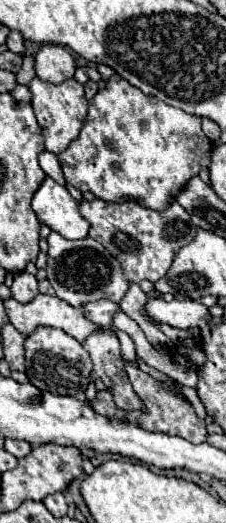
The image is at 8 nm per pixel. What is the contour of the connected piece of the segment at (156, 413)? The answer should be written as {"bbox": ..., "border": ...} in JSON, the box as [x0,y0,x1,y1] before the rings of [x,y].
{"bbox":[91,363,207,443],"border":[[[125,363],[127,367],[127,375],[129,375],[129,381],[135,389],[135,393],[141,397],[141,401],[145,403],[145,411],[133,411],[133,413],[125,413],[125,411],[119,411],[113,403],[113,397],[111,393],[105,389],[105,391],[99,391],[95,401],[91,401],[91,407],[99,413],[99,415],[107,415],[107,417],[117,417],[121,421],[131,421],[131,423],[137,423],[141,425],[143,429],[147,431],[159,431],[159,433],[167,433],[167,435],[179,435],[191,443],[203,443],[205,441],[205,435],[207,435],[207,429],[205,429],[205,423],[195,415],[193,407],[189,403],[185,403],[183,399],[175,397],[173,393],[165,391],[167,383],[163,381],[157,381],[145,373],[141,373],[141,369]]]}

